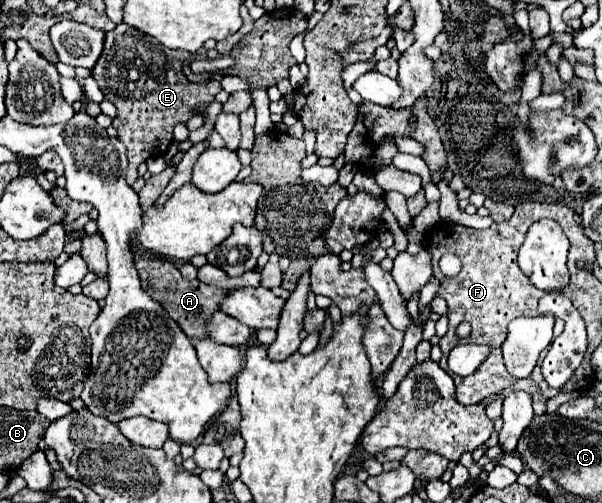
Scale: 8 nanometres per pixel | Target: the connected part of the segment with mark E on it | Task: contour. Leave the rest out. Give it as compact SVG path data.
M125 23L105 33L101 59L91 73L99 89L105 93L105 99L117 107L113 127L117 129L117 137L123 141L129 153L129 185L137 181L137 167L143 161L163 155L169 149L173 141L173 127L177 123L187 123L195 115L195 109L207 109L221 91L217 81L189 83L183 75L183 63L187 57L189 53L169 51L167 47L161 47L157 39L149 39L149 35Z

